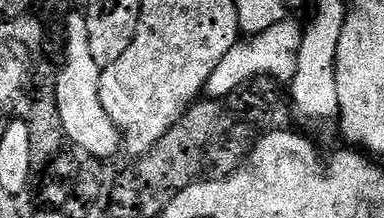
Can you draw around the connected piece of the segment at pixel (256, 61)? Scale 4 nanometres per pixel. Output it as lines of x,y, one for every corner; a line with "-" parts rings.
291,18
279,20
274,26
263,28
261,32
249,35
248,40
241,39
214,66
214,72
208,78
206,92
212,98
226,98
238,86
242,86
245,80
254,80
257,78
267,78
277,82
291,82
294,78
296,69
296,55
300,49
300,38
302,35
301,25
295,24

